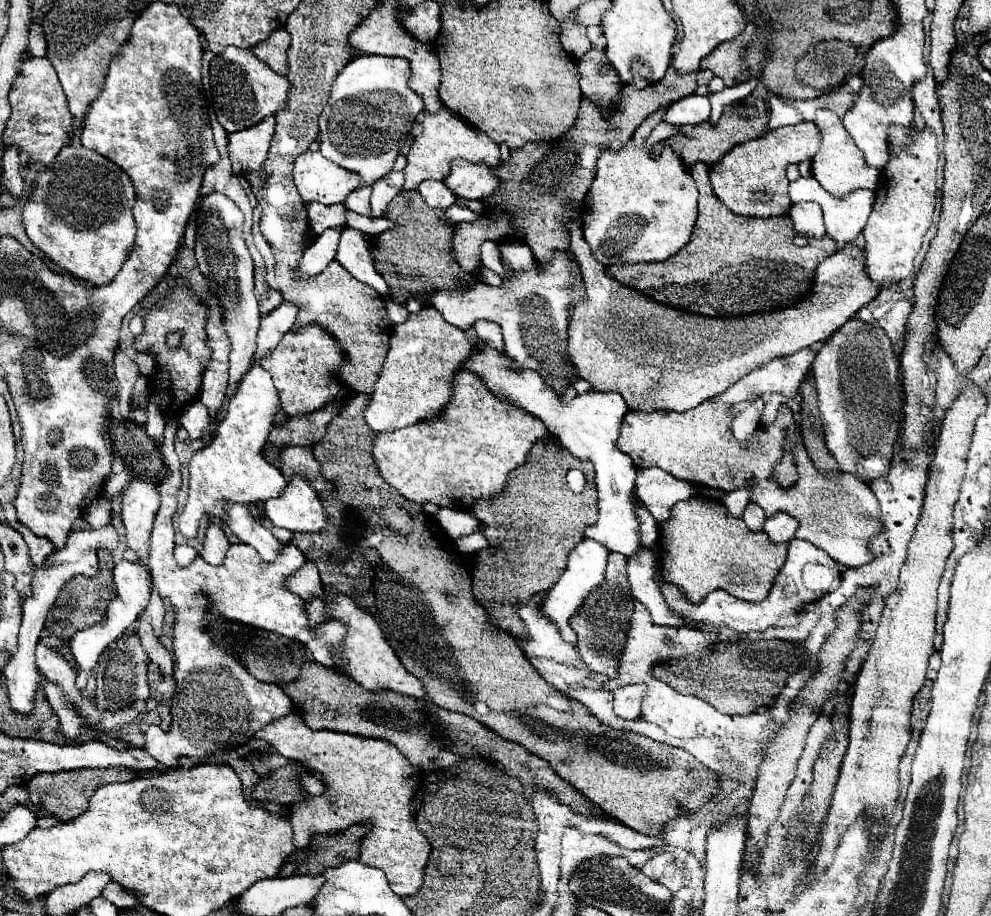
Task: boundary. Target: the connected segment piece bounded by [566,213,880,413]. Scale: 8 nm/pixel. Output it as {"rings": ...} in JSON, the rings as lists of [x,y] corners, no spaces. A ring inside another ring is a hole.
{"rings":[[[576,213],[568,219],[566,231],[570,233],[572,259],[582,271],[582,283],[586,295],[570,313],[568,319],[568,351],[572,363],[584,381],[592,385],[594,391],[620,393],[630,411],[688,411],[698,407],[702,401],[716,397],[728,385],[738,381],[738,377],[750,373],[752,369],[770,363],[776,357],[790,355],[798,349],[810,347],[816,341],[826,341],[834,331],[838,331],[848,319],[852,319],[864,305],[868,305],[878,293],[878,285],[866,277],[864,261],[864,237],[856,237],[854,245],[846,245],[832,257],[824,259],[816,269],[814,285],[810,295],[796,307],[788,307],[774,313],[754,313],[746,317],[704,317],[686,313],[668,305],[662,305],[648,295],[622,285],[618,279],[606,273],[606,265],[598,263],[584,241],[582,217]],[[852,247],[858,247],[862,255],[852,257]]]}

